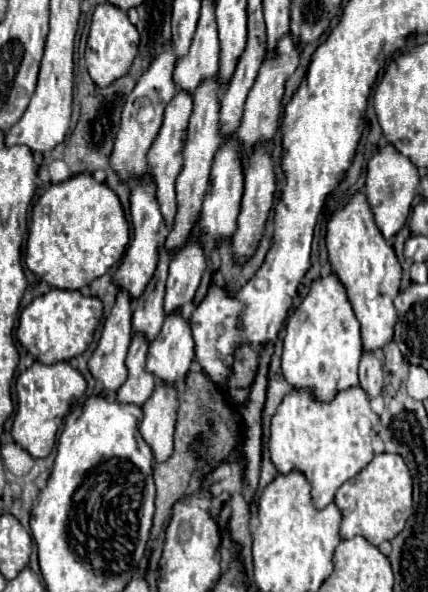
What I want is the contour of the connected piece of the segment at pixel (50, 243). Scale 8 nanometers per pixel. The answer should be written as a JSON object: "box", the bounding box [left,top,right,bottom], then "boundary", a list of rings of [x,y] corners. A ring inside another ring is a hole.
{"box":[26,174,129,290],"boundary":[[[78,174],[66,182],[50,186],[34,204],[26,242],[26,266],[52,288],[80,290],[92,280],[104,276],[116,262],[120,262],[129,240],[129,225],[118,196],[106,184],[98,184],[90,174]]]}

